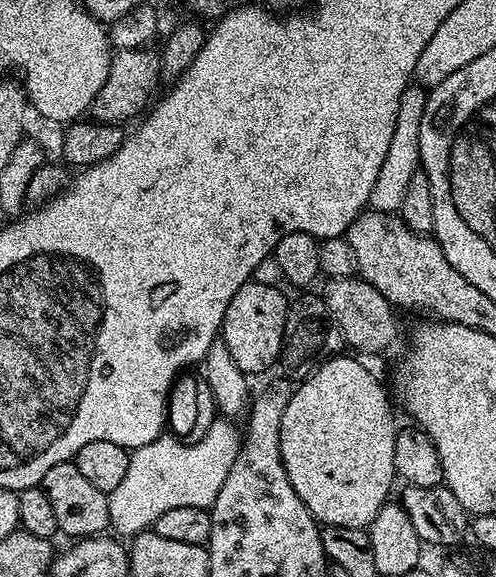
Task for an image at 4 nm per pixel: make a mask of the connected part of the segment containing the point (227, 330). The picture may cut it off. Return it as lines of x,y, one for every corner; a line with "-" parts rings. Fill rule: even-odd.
251,280
238,287
234,299
230,299
230,307
226,307
222,339
226,347
230,347
230,355
243,373
264,373
272,364
275,366
279,362
290,304
282,290
275,285

